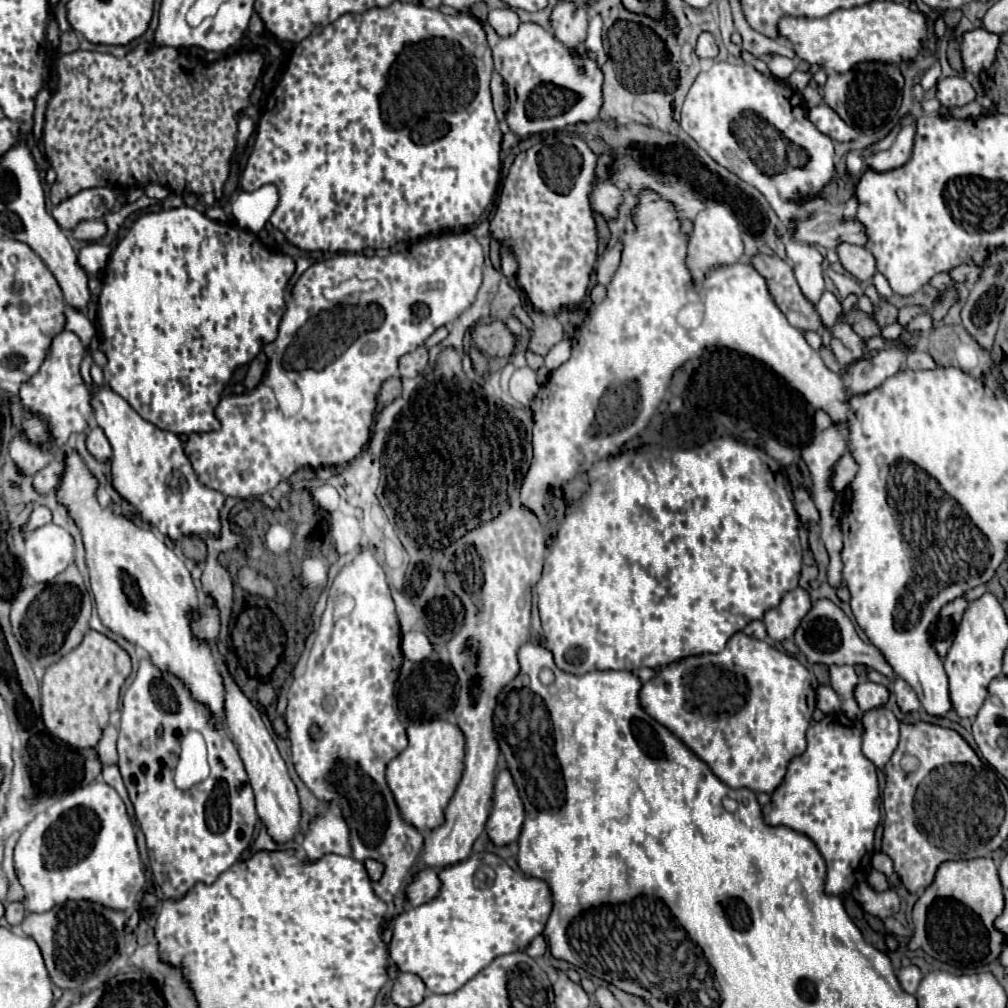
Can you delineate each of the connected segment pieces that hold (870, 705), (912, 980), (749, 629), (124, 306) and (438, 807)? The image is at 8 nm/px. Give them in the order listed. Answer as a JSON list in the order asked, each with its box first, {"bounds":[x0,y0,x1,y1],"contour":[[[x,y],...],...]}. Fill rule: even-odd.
[{"bounds":[855,681,891,711],"contour":[[[863,681],[855,689],[855,699],[863,711],[871,711],[875,707],[881,707],[889,701],[891,691],[885,685],[877,685],[871,681]]]},{"bounds":[897,965,921,995],"contour":[[[915,965],[903,967],[903,969],[897,973],[897,977],[899,977],[901,987],[903,987],[907,993],[911,993],[911,995],[917,993],[917,985],[919,985],[919,981],[921,981],[921,971],[919,971]]]},{"bounds":[745,621,767,639],"contour":[[[751,621],[751,623],[745,627],[745,633],[747,633],[749,637],[755,637],[755,639],[765,639],[765,637],[767,637],[763,621]]]},{"bounds":[97,207,295,435],"contour":[[[177,207],[167,209],[159,213],[145,213],[141,215],[129,229],[129,233],[117,243],[109,257],[107,273],[103,279],[103,289],[99,293],[99,319],[97,319],[97,335],[101,339],[99,349],[105,353],[107,363],[103,367],[105,373],[105,385],[121,395],[143,419],[151,421],[163,431],[171,431],[175,435],[191,435],[191,433],[205,433],[205,431],[217,431],[221,423],[215,417],[215,409],[221,401],[223,389],[229,383],[233,371],[241,365],[251,363],[267,343],[273,343],[277,337],[277,329],[281,323],[281,317],[285,315],[285,287],[289,279],[295,273],[295,261],[289,255],[271,253],[265,249],[259,239],[239,227],[227,227],[217,221],[211,221],[203,213],[191,207]]]},{"bounds":[387,719,465,831],"contour":[[[441,719],[411,723],[407,727],[407,737],[407,749],[387,765],[387,785],[397,801],[401,819],[417,831],[431,831],[443,823],[443,811],[461,781],[465,737],[457,725]]]}]

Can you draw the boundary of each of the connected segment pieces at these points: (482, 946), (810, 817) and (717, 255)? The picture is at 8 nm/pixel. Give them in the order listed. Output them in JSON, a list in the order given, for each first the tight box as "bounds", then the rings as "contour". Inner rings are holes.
[{"bounds":[389,853,551,993],"contour":[[[475,853],[475,855],[471,855],[467,861],[461,861],[461,863],[457,863],[457,865],[451,865],[451,867],[441,869],[439,879],[441,879],[441,891],[439,891],[439,895],[437,895],[433,901],[423,903],[423,905],[419,905],[419,907],[411,907],[411,909],[403,911],[403,913],[395,919],[395,923],[393,923],[393,939],[391,939],[391,947],[389,947],[389,955],[391,955],[391,959],[397,963],[399,971],[415,973],[417,977],[421,977],[421,981],[427,985],[427,989],[429,989],[431,993],[453,993],[453,991],[457,991],[457,989],[463,987],[471,977],[475,977],[481,969],[485,969],[495,957],[507,955],[507,953],[515,953],[515,951],[525,951],[525,949],[529,947],[529,943],[531,943],[537,935],[543,935],[545,925],[547,925],[547,919],[549,919],[549,913],[551,913],[551,891],[549,891],[547,883],[541,881],[541,879],[535,879],[535,877],[523,877],[521,873],[513,871],[501,857],[497,857],[497,855],[493,855],[493,853]],[[481,865],[493,867],[493,871],[495,871],[495,875],[497,875],[491,889],[477,889],[477,887],[473,885],[473,875],[475,875],[475,871],[477,871]]]},{"bounds":[763,713,881,895],"contour":[[[833,713],[823,721],[813,722],[807,731],[807,751],[789,763],[785,781],[775,789],[771,803],[763,807],[767,825],[789,827],[807,835],[817,845],[827,863],[825,893],[829,895],[849,893],[871,873],[875,829],[881,821],[880,790],[877,769],[861,751],[861,735],[861,727],[849,721],[843,713]]]},{"bounds":[687,201,743,279],"contour":[[[707,201],[707,207],[695,217],[693,221],[693,233],[689,239],[687,247],[687,267],[693,273],[695,279],[703,279],[703,275],[717,267],[717,265],[731,265],[743,257],[743,239],[741,239],[739,223],[733,217],[733,213],[717,203],[717,201]]]}]

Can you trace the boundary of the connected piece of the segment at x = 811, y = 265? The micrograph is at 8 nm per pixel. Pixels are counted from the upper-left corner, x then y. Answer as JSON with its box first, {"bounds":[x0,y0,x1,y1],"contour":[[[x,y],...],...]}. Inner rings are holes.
{"bounds":[787,241,823,303],"contour":[[[789,241],[787,243],[787,255],[793,261],[795,269],[795,279],[801,287],[801,291],[807,295],[809,301],[817,303],[821,293],[823,293],[823,255],[813,249],[809,243],[797,243]]]}

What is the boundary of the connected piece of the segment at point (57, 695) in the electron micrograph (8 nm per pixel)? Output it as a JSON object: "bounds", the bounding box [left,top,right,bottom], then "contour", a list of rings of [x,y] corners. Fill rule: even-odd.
{"bounds":[41,631,131,747],"contour":[[[89,631],[85,639],[61,661],[47,667],[41,681],[41,717],[45,727],[61,741],[77,747],[97,747],[109,715],[119,707],[119,691],[131,675],[129,655],[109,637]]]}

